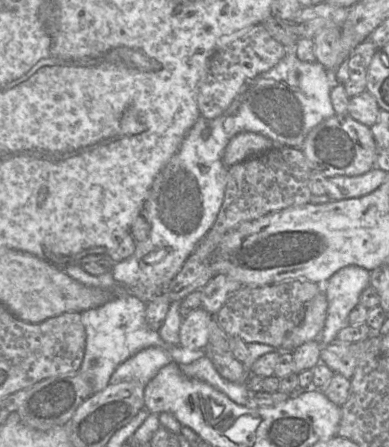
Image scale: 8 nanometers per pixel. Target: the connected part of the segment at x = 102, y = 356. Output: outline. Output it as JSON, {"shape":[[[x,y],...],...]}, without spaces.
{"shape":[[[123,295],[97,308],[87,309],[81,312],[81,318],[86,331],[86,348],[79,373],[91,383],[94,393],[108,386],[111,375],[121,363],[148,347],[164,349],[179,365],[206,356],[205,349],[191,350],[165,342],[146,322],[146,303],[132,295]]]}

